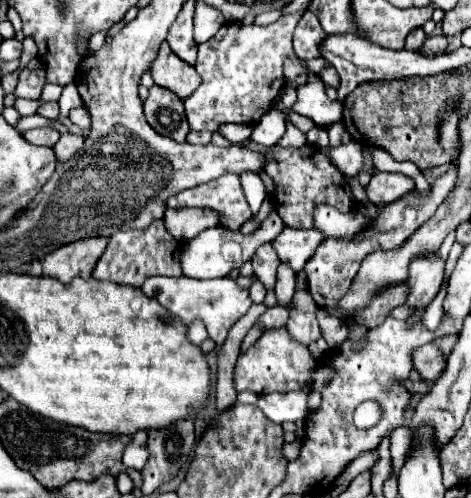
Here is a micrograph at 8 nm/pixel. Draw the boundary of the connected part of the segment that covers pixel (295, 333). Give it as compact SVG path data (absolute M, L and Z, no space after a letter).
M290 310L286 330L294 340L318 340L320 338L320 326L318 326L316 314L304 314L304 312Z

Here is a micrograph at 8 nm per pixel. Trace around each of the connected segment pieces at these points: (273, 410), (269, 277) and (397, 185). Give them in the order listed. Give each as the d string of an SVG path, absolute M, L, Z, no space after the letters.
M304 388L300 392L288 394L262 394L256 406L264 412L264 416L276 424L296 422L306 418L306 396L312 388Z
M264 244L256 250L256 256L252 258L252 266L254 266L254 274L262 280L266 290L274 290L280 260L278 260L276 252L272 252L270 244Z
M380 172L372 176L370 184L366 186L366 194L378 208L382 208L384 204L398 200L412 188L414 188L414 180L410 176L398 172Z

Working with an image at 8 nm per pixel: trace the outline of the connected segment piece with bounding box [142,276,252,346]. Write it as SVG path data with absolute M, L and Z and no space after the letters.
M150 276L144 280L142 290L150 296L156 298L168 312L172 312L176 318L180 318L186 326L190 326L194 320L202 320L208 336L222 346L226 340L228 330L236 320L240 320L248 308L252 306L252 298L248 296L248 290L240 288L232 278L214 278L214 280L196 280L188 276L180 278L168 278L168 276Z

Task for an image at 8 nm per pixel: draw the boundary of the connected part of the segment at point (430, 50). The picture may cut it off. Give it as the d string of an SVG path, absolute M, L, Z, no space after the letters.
M428 36L418 52L428 54L428 56L432 56L432 54L444 54L446 46L448 46L448 42L446 42L444 36Z

